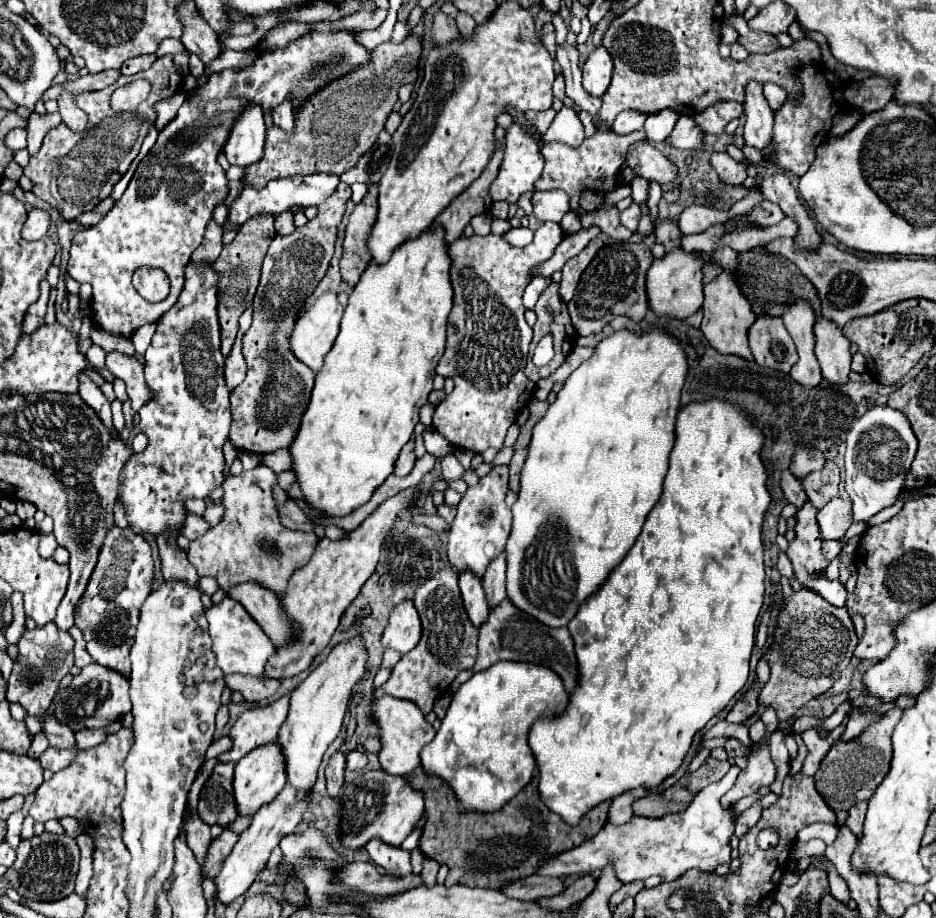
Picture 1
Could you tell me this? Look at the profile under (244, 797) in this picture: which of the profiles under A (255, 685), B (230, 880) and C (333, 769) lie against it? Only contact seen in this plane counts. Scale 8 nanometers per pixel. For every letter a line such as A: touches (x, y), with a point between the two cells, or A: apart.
A: apart
B: touches (270, 802)
C: apart

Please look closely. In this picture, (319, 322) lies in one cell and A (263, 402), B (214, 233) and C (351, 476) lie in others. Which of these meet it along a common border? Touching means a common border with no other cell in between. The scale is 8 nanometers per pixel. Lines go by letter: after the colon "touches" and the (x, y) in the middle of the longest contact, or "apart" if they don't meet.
A: touches (291, 351)
B: apart
C: touches (333, 341)

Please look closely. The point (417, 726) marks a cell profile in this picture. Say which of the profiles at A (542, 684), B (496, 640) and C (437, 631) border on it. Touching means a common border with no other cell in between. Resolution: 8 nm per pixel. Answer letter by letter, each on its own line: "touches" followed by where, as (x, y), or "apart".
A: touches (423, 747)
B: apart
C: touches (402, 698)

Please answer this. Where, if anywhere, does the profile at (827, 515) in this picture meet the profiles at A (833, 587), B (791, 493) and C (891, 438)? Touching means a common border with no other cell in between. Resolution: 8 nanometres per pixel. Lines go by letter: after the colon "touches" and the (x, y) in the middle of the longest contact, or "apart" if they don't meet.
A: touches (818, 525)
B: apart
C: touches (851, 510)

